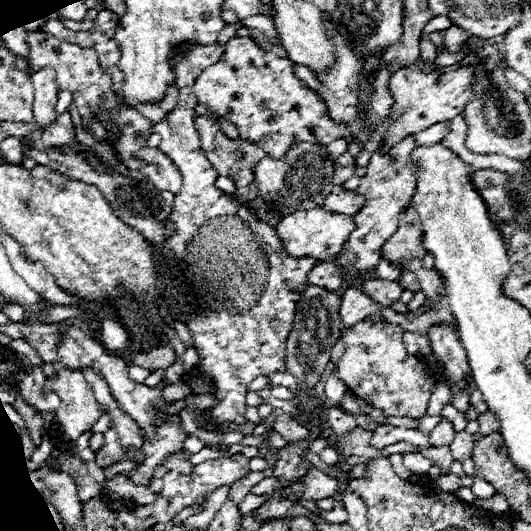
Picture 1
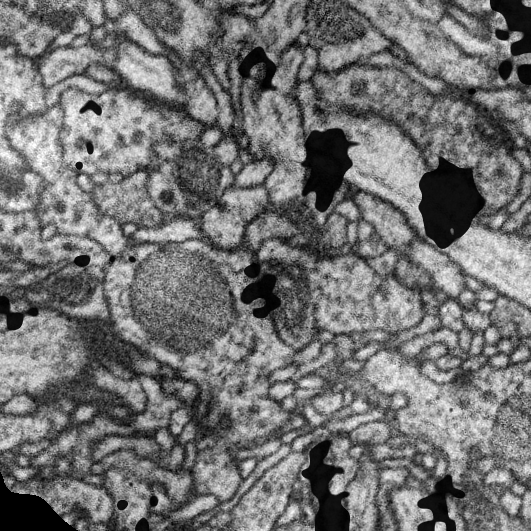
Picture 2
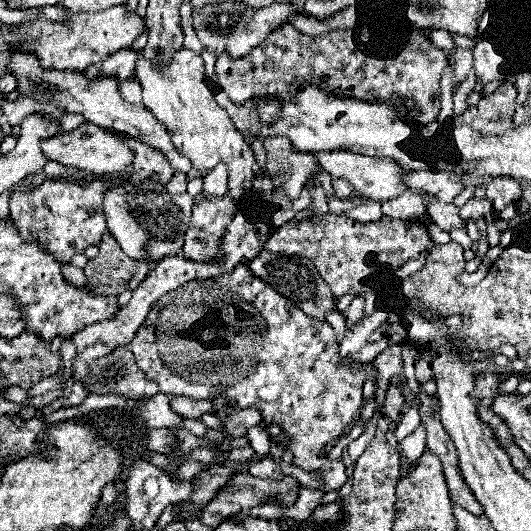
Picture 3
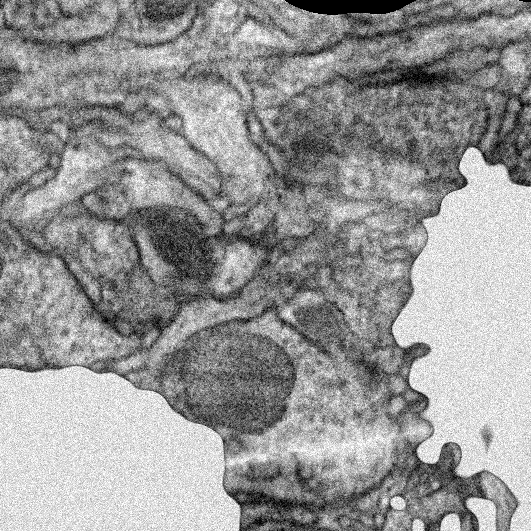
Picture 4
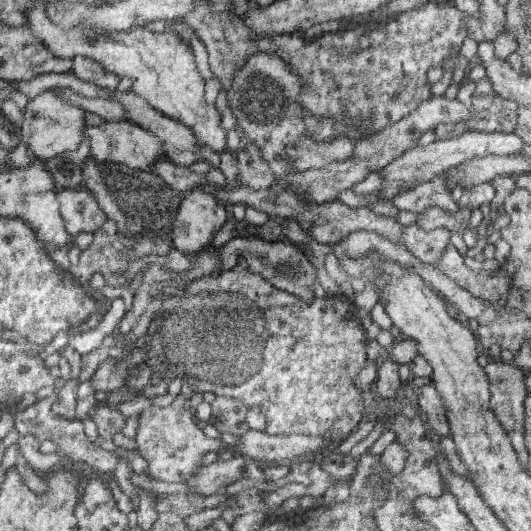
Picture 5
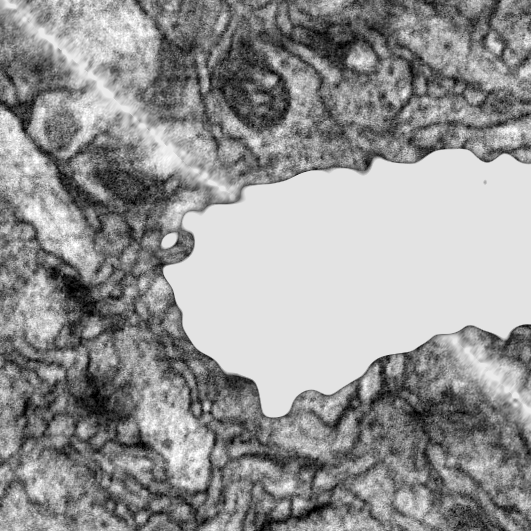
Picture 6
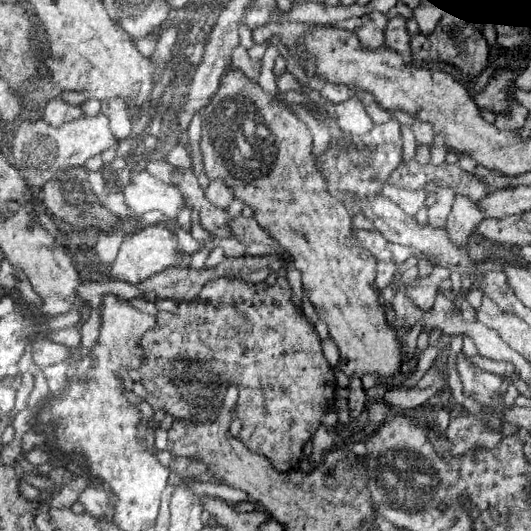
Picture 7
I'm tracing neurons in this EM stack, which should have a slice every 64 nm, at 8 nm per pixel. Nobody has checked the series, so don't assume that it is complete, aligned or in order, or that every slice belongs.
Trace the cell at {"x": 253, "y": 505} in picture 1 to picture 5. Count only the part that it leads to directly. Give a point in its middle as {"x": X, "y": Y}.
{"x": 394, "y": 459}

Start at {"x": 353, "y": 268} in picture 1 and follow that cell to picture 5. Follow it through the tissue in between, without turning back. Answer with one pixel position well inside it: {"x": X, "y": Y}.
{"x": 164, "y": 71}

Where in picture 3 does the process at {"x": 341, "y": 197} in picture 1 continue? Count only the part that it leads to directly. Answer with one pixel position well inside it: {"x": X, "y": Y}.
{"x": 215, "y": 185}

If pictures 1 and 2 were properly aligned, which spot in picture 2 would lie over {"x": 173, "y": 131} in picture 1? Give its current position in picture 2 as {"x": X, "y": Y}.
{"x": 63, "y": 211}

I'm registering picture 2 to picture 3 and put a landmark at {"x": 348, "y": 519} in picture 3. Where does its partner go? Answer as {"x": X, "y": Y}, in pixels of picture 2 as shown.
{"x": 219, "y": 528}

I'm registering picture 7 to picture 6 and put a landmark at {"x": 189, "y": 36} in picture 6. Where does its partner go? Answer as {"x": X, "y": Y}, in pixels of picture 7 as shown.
{"x": 184, "y": 82}

